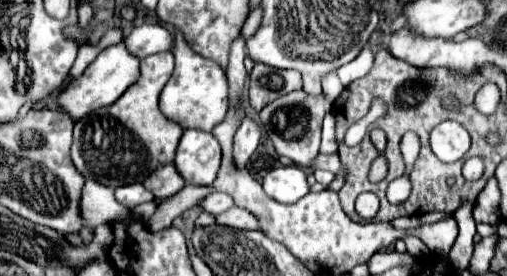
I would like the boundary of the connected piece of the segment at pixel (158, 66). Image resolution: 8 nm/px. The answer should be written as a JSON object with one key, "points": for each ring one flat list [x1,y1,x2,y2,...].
{"points":[[157,53,141,59,141,77,127,93,123,93,113,105,101,107,79,121,75,121,75,141,71,157,79,173,87,179,95,179,103,185,119,187,135,181,143,181,157,167,173,163,183,127,167,119,159,109,159,95,167,79,173,73,173,53]]}

